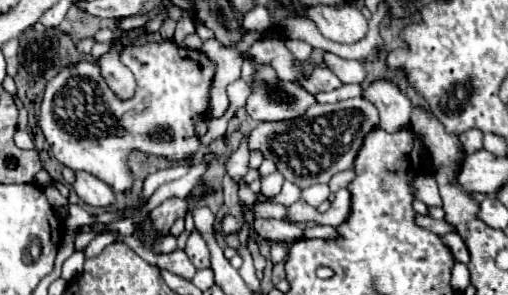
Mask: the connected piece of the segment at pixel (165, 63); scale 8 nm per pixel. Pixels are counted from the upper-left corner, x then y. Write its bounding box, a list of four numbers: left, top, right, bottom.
[39,40,215,192]

